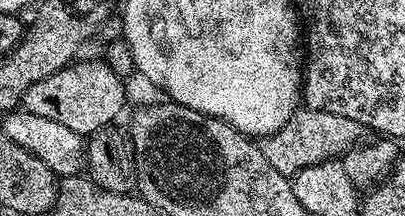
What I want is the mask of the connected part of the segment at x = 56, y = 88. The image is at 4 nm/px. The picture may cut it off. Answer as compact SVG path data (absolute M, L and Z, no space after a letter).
M76 61L63 70L53 72L53 76L45 76L45 80L37 80L29 84L23 94L22 109L33 112L33 116L45 116L45 120L57 120L57 124L65 124L65 128L84 136L90 136L99 130L110 127L111 121L123 110L127 102L127 90L124 79L109 68L106 61Z

